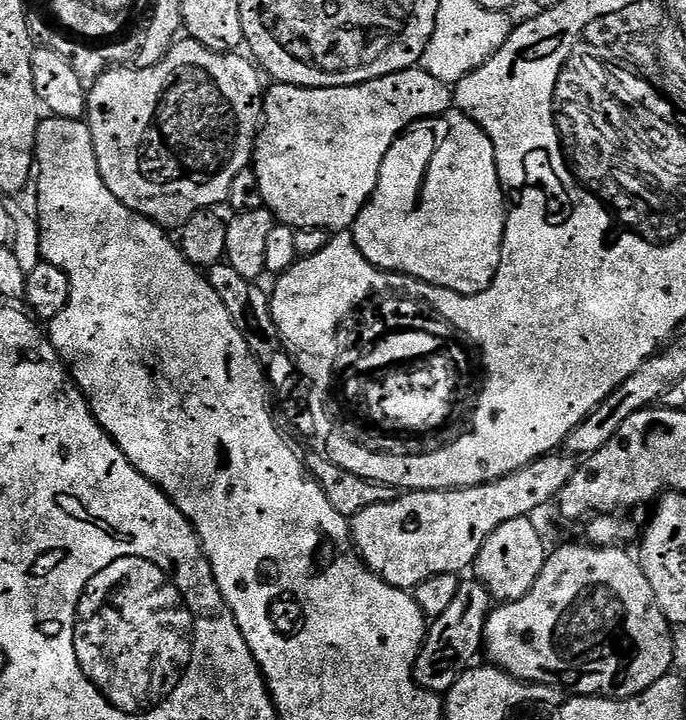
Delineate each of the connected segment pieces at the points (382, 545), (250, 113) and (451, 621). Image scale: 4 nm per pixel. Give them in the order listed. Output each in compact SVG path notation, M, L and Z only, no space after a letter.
M549 454L514 470L510 475L492 481L491 484L479 484L473 488L453 488L442 492L409 492L397 495L394 502L378 502L378 506L366 506L358 515L351 517L352 539L356 541L356 551L360 553L368 569L382 577L387 584L395 588L415 590L426 578L434 574L447 572L463 573L463 568L471 569L476 562L478 550L498 530L502 522L511 522L513 518L531 517L532 512L544 508L555 501L560 491L574 478L578 467L577 457L567 454Z
M180 38L172 45L172 49L158 62L158 66L137 68L135 66L113 66L99 76L92 88L87 89L88 106L86 123L92 141L94 154L98 158L98 170L106 182L106 186L132 212L145 216L165 230L176 230L185 224L195 212L215 209L216 204L223 205L230 194L230 185L242 169L249 167L254 160L254 149L258 143L258 133L262 127L262 109L264 107L265 85L260 85L261 73L251 59L243 60L240 54L211 52L194 39Z
M475 578L461 579L458 595L452 599L450 607L437 620L433 620L427 625L424 647L420 649L420 657L412 669L412 677L416 679L420 687L425 688L427 692L447 694L454 686L454 682L458 682L461 674L473 667L475 660L472 659L478 654L481 655L484 646L484 627L493 607L492 595L485 590L484 585L479 580Z

